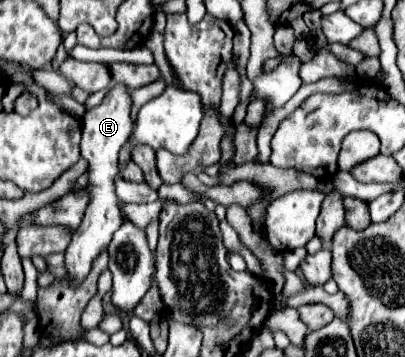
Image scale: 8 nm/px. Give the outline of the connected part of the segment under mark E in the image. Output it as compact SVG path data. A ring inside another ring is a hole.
M110 88L104 102L82 116L82 158L88 160L88 194L90 202L86 206L80 228L72 234L72 242L66 250L66 268L68 276L78 284L88 276L92 268L92 260L110 244L112 232L120 228L124 222L120 212L120 200L114 190L114 180L118 176L118 152L126 144L132 134L132 118L130 118L130 96L126 88Z

